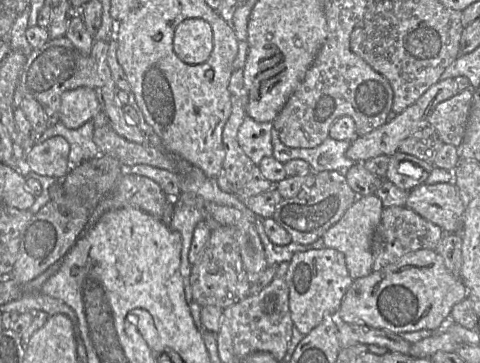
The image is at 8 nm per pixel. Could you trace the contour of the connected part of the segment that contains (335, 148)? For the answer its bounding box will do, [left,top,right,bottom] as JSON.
[271,127,356,176]

